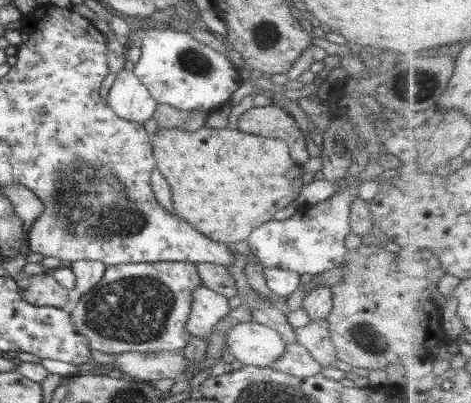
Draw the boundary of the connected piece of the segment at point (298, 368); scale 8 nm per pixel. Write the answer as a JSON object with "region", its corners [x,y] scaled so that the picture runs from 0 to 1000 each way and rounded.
{"region":[[[631,849],[607,854],[605,881],[580,898],[575,913],[633,938],[654,938],[688,923],[660,876]]]}

